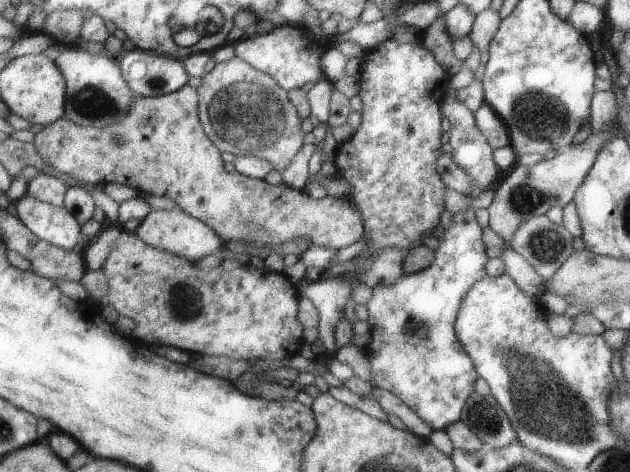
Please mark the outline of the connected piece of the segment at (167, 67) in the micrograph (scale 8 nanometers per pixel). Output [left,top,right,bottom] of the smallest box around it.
[120,47,190,97]

